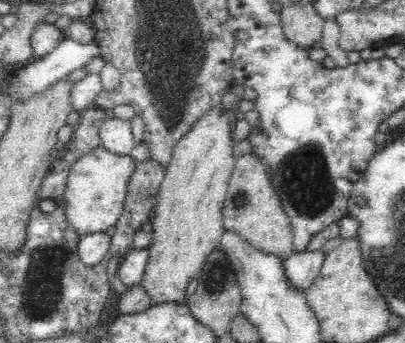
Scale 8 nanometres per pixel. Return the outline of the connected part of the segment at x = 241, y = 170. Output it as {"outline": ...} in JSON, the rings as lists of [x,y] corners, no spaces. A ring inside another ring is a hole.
{"outline":[[[255,152],[238,156],[222,207],[223,225],[226,231],[239,234],[254,248],[268,254],[277,254],[282,260],[286,260],[295,251],[292,248],[293,228],[269,174],[268,165]]]}

